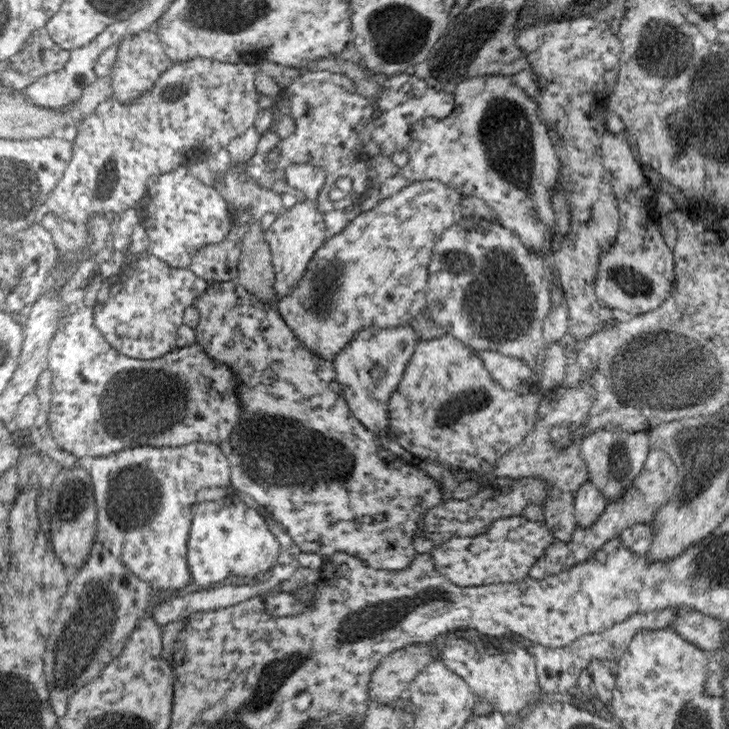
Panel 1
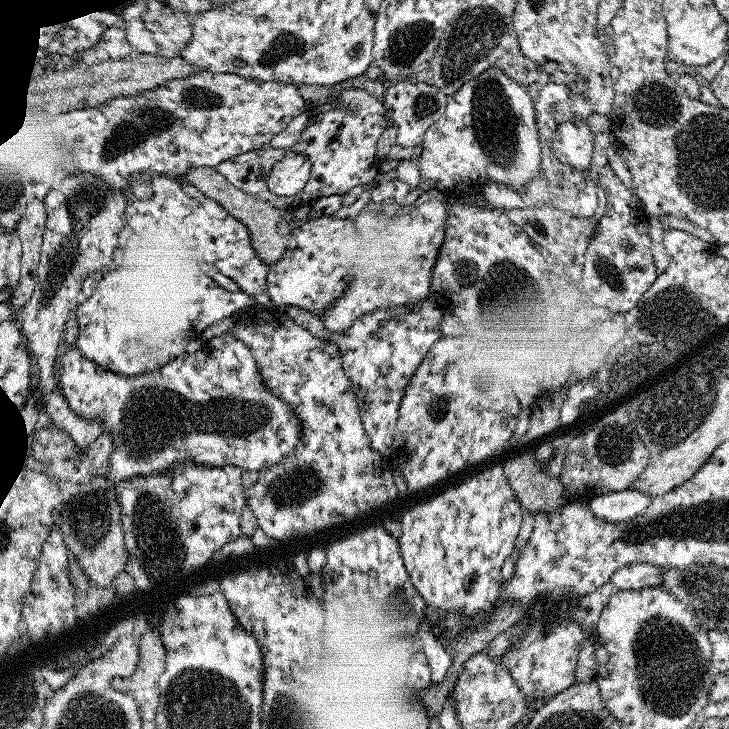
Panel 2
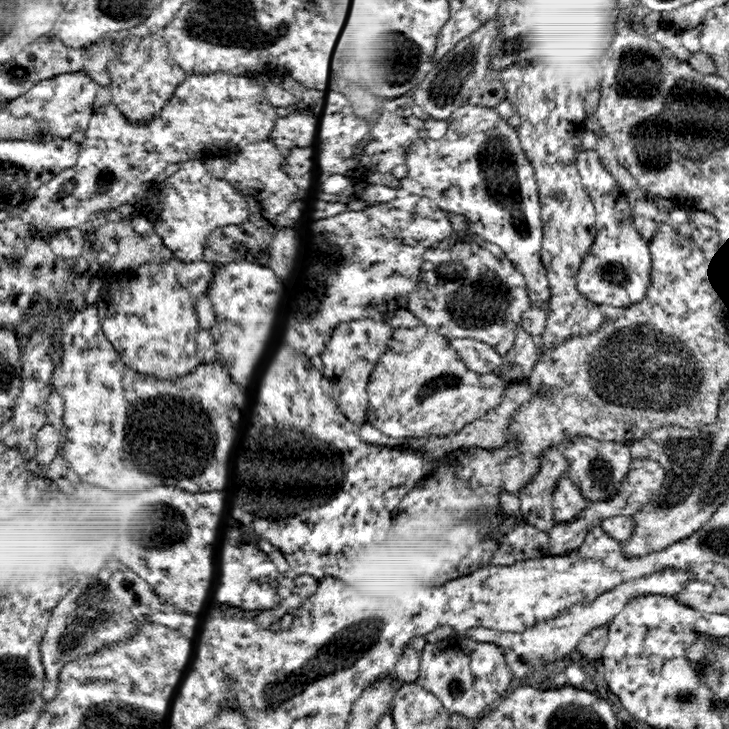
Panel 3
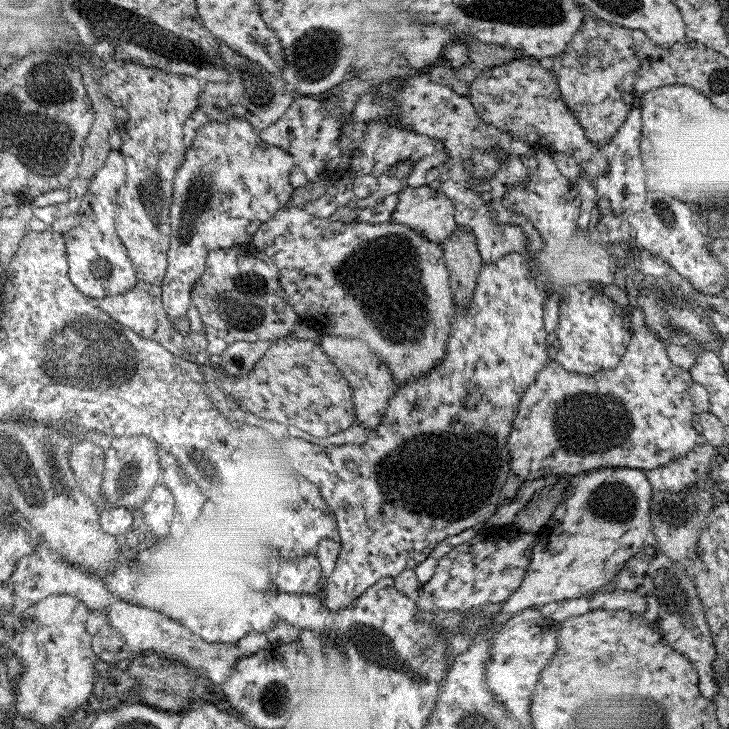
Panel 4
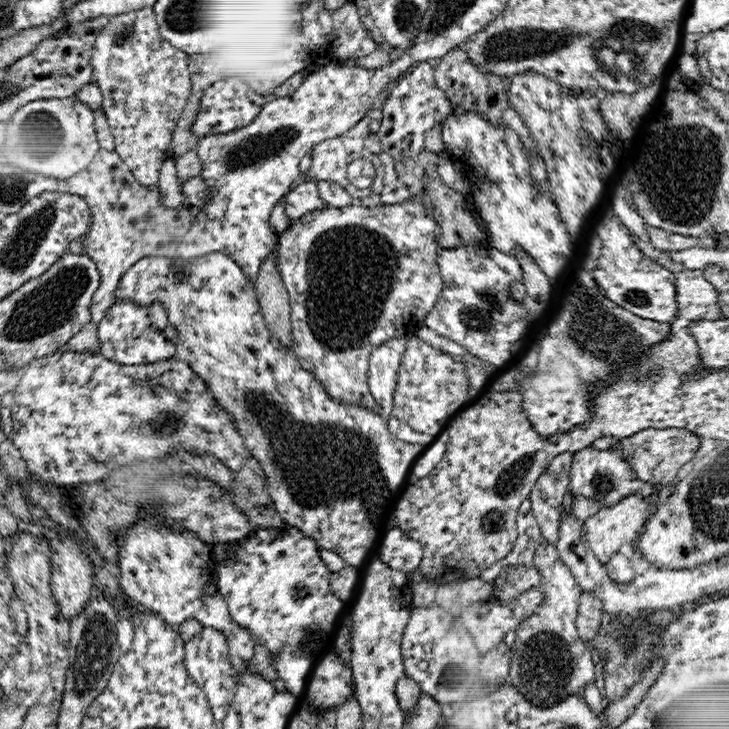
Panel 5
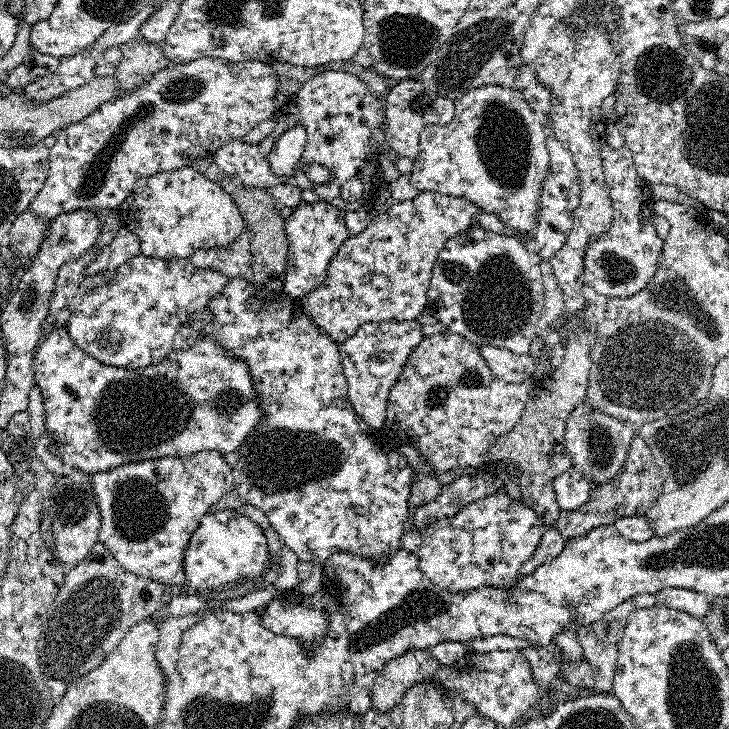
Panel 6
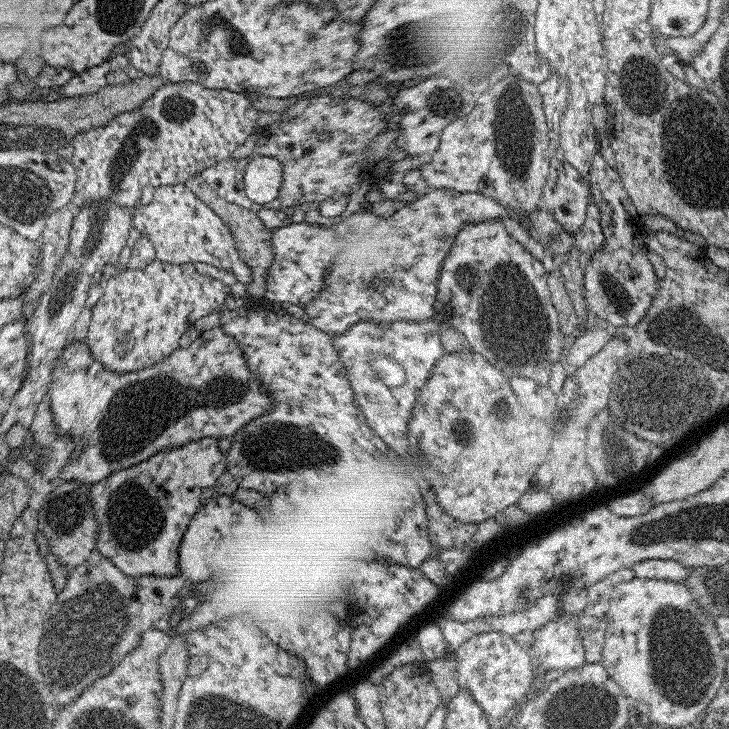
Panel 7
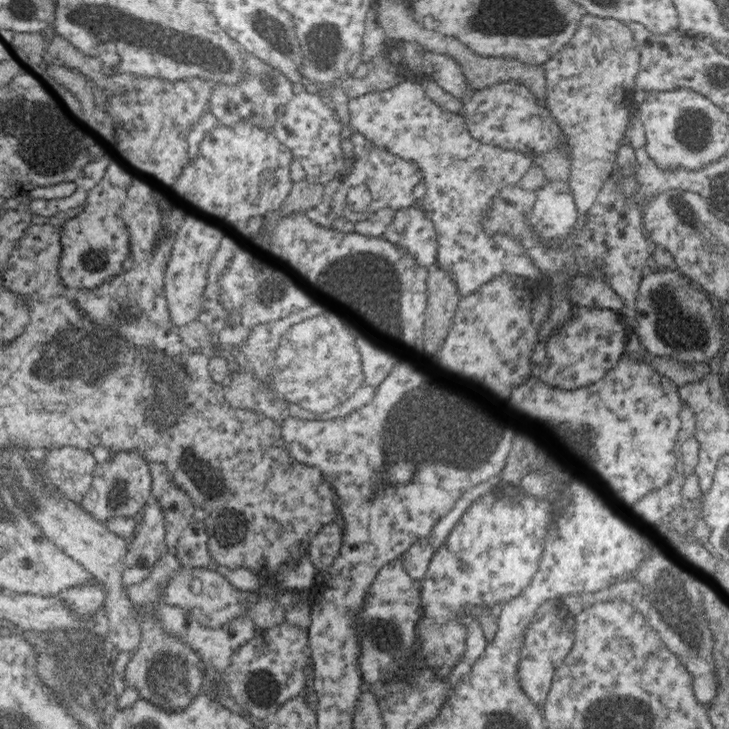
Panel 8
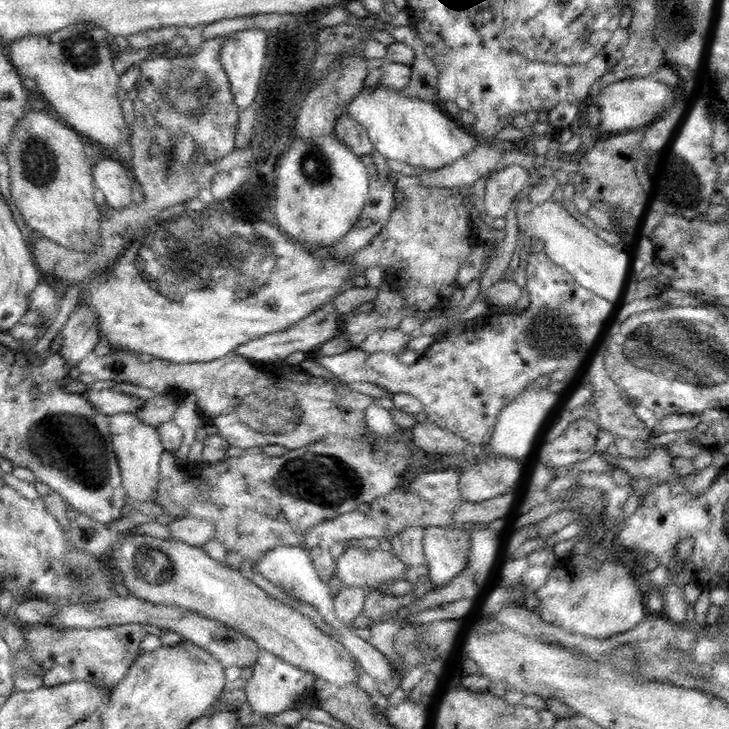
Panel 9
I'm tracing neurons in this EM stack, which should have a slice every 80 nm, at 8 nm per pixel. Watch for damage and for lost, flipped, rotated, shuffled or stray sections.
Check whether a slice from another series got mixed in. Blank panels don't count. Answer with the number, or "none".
9

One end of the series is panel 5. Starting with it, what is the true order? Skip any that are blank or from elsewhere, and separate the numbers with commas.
5, 8, 4, 3, 1, 6, 7, 2

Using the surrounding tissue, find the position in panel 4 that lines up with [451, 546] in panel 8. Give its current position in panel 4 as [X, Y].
[431, 574]

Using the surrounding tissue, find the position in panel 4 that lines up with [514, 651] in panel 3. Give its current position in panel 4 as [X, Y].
[211, 666]

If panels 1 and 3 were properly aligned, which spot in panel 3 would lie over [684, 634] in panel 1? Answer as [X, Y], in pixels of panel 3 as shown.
[675, 600]

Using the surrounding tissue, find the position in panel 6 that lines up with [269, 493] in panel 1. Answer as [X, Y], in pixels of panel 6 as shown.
[273, 503]

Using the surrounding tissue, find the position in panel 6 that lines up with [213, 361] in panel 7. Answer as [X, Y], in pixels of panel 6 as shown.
[217, 364]

